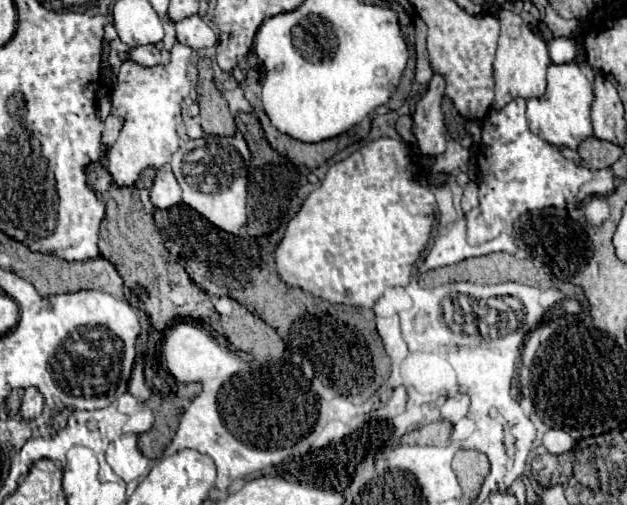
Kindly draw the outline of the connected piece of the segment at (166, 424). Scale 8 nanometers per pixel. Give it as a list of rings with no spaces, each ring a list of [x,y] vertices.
[[[177,383],[176,385],[178,388],[176,397],[173,397],[173,400],[166,400],[163,421],[154,421],[152,428],[139,437],[138,448],[150,459],[161,457],[165,447],[176,433],[181,413],[202,390],[199,383]]]

